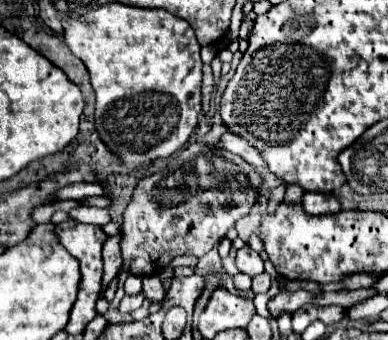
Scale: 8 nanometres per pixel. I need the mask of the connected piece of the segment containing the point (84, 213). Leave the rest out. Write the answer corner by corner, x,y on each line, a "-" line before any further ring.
78,206
70,212
70,216
74,220
80,220
80,222
88,222
88,224
98,224
98,226
106,226
112,218
108,214
108,210
104,208
92,208
92,206

